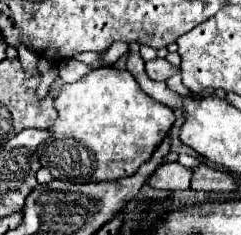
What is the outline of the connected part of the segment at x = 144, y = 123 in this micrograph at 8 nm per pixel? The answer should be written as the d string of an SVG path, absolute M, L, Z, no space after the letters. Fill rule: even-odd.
M96 68L84 80L78 80L74 84L64 84L54 104L58 110L58 120L52 126L52 136L38 148L38 158L42 166L52 172L54 178L66 182L68 180L110 182L124 176L132 176L146 160L152 158L156 146L168 136L176 120L172 108L146 96L128 70L116 70L116 68Z

